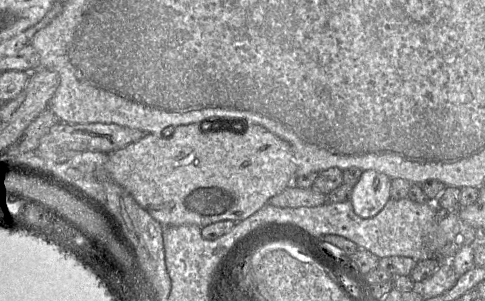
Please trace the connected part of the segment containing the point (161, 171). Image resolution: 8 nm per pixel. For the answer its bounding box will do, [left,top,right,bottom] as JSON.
[106,120,296,227]

